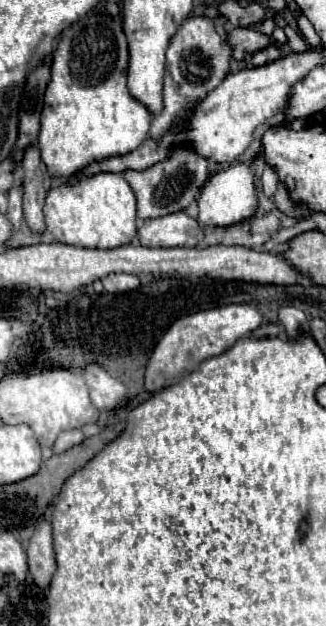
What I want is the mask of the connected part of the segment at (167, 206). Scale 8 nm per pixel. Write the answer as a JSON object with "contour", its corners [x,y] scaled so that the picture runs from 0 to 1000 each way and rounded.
{"contour":[[[540,238],[509,257],[466,264],[448,273],[380,273],[380,286],[393,289],[393,296],[405,299],[411,312],[417,312],[417,331],[423,331],[423,347],[429,350],[472,350],[472,347],[497,347],[497,343],[521,343],[521,340],[546,340],[564,337],[613,308],[613,299],[632,292],[638,286],[638,254],[601,248],[589,238]]]}

